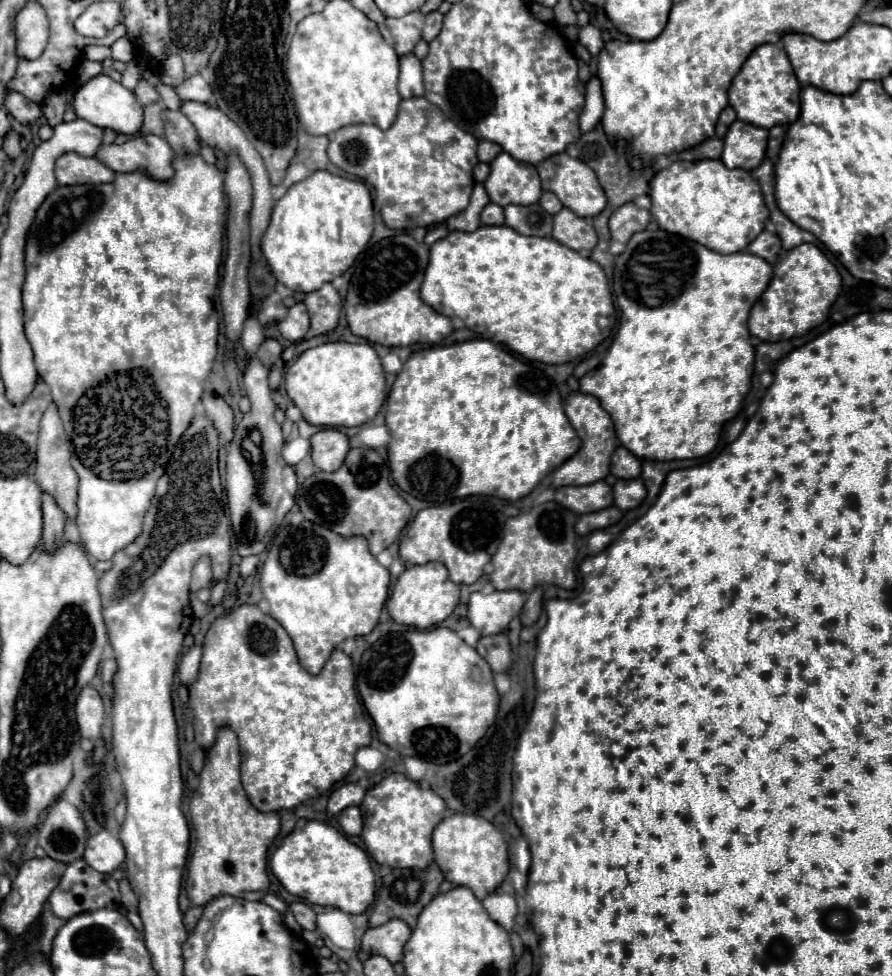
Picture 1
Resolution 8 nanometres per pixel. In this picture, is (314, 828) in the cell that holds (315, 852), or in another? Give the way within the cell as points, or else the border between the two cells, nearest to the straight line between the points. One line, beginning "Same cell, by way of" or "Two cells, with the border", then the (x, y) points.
Same cell, by way of (315, 840)

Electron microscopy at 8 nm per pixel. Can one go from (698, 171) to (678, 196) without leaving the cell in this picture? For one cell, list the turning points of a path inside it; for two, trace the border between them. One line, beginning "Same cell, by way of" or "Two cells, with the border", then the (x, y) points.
Same cell, by way of (690, 174)

